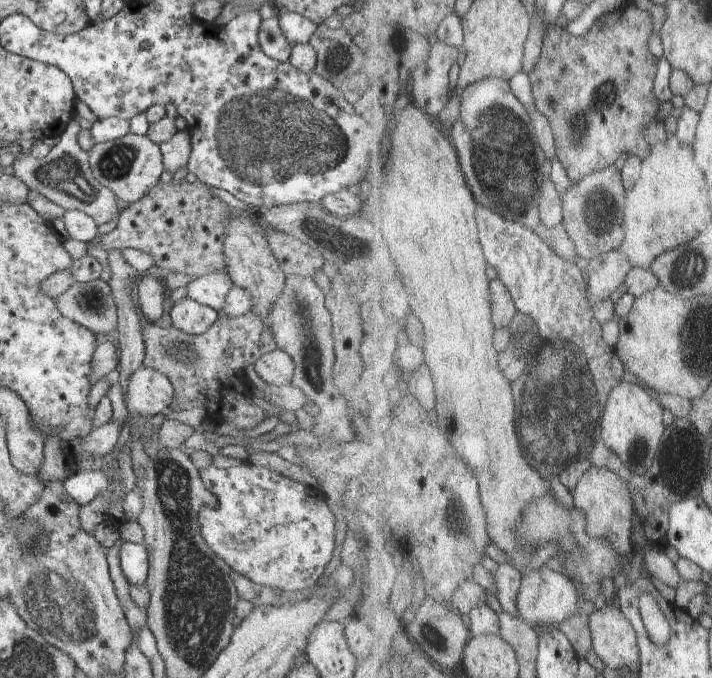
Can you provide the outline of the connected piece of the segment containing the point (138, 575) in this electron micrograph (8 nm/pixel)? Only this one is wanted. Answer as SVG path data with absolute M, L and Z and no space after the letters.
M123 541L119 557L122 572L128 582L134 586L140 586L149 571L149 558L145 545Z

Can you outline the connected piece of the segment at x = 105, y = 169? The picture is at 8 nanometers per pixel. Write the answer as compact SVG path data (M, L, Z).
M126 133L116 140L95 144L89 152L94 178L102 186L109 188L116 197L126 205L139 201L149 190L153 190L160 182L165 170L163 154L158 143L148 135Z

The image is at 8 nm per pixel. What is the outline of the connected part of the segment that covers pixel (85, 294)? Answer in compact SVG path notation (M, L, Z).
M101 278L74 283L58 295L57 306L66 317L66 308L72 308L70 318L95 335L114 337L117 330L117 306L112 289Z

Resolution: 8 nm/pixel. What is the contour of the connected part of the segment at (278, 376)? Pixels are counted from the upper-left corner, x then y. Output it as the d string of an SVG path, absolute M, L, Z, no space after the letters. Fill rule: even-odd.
M278 348L259 356L254 368L258 376L271 387L290 385L295 371L292 357Z

